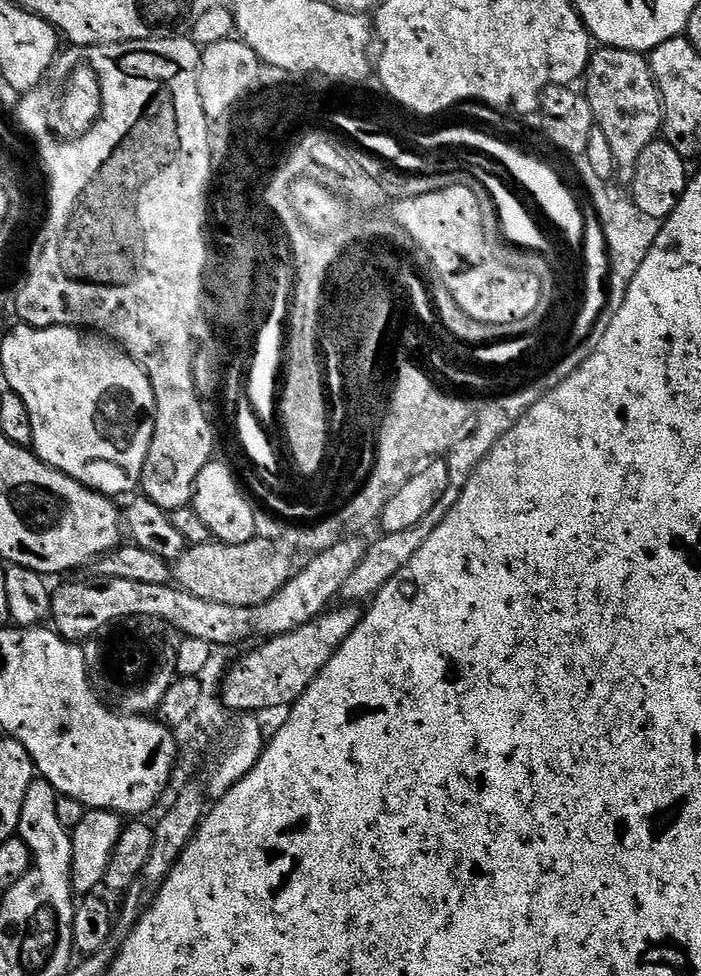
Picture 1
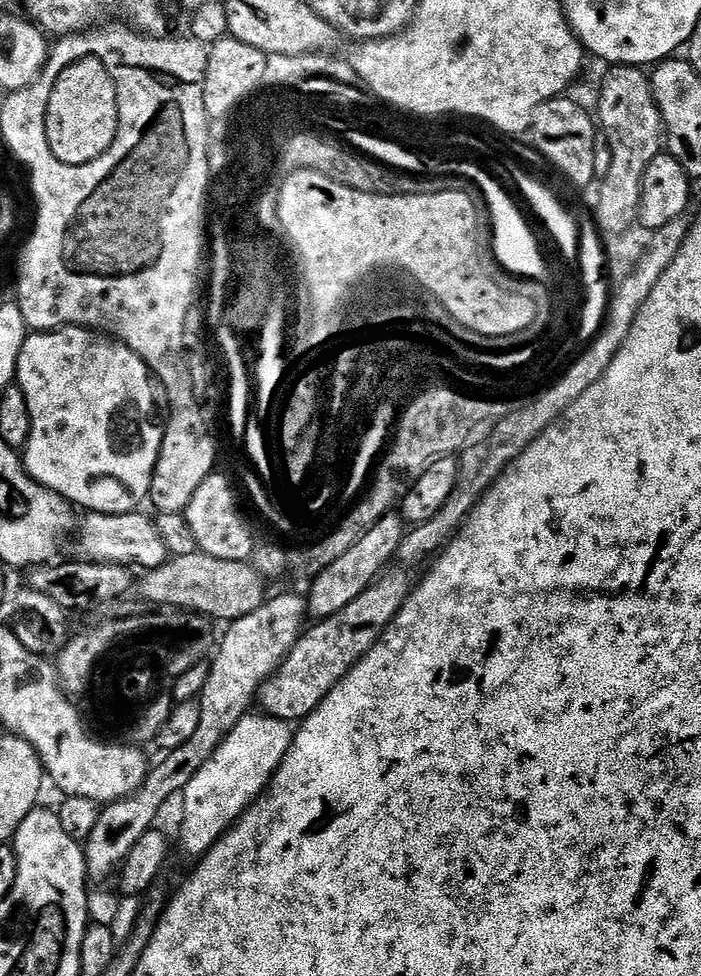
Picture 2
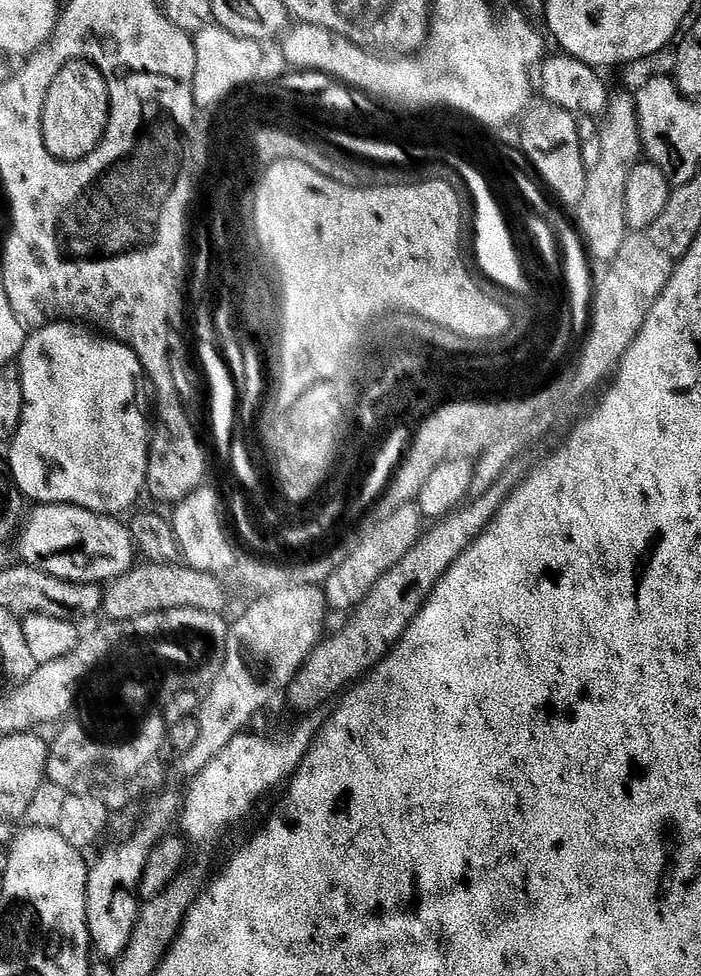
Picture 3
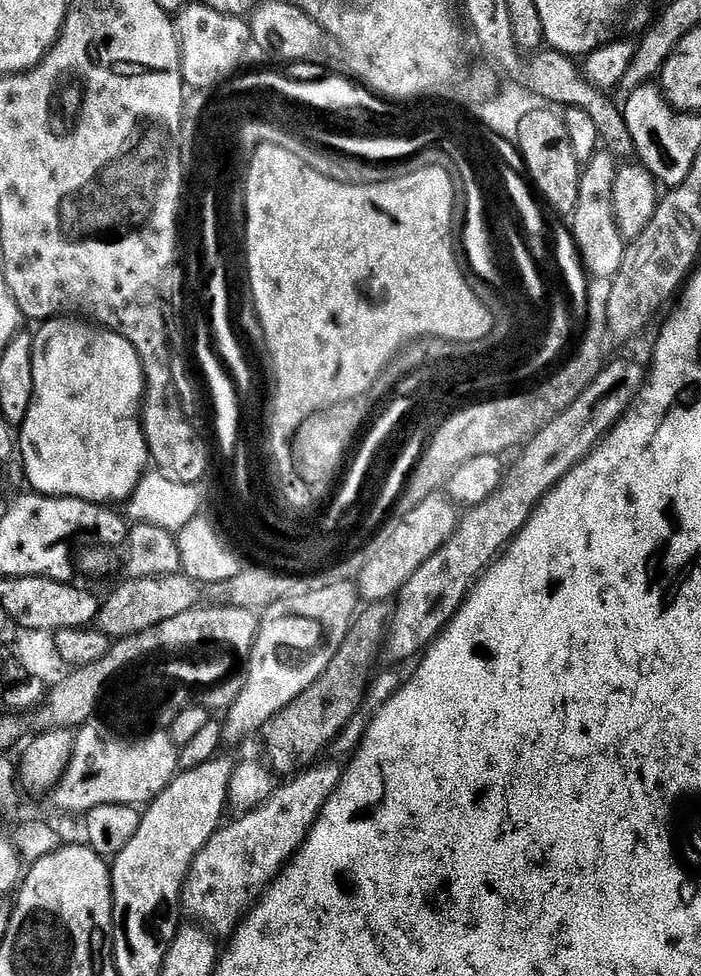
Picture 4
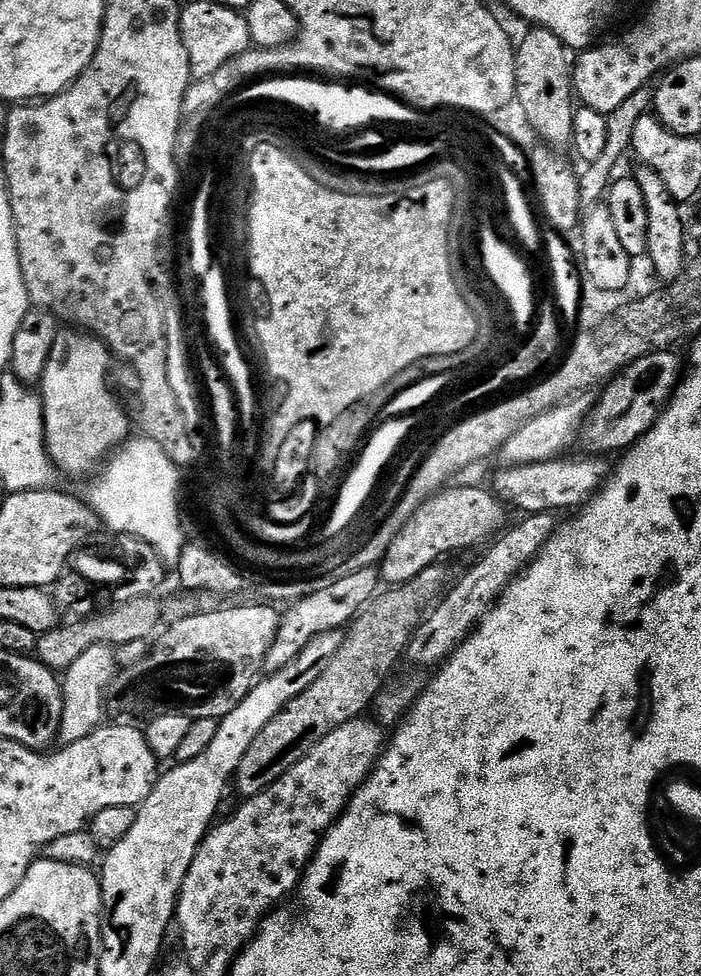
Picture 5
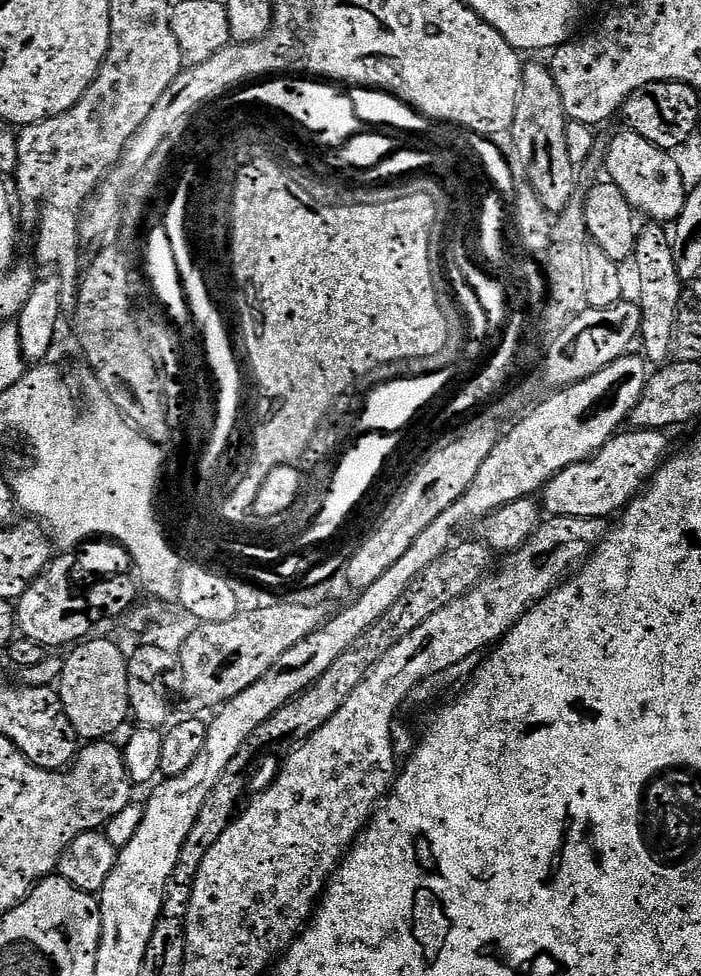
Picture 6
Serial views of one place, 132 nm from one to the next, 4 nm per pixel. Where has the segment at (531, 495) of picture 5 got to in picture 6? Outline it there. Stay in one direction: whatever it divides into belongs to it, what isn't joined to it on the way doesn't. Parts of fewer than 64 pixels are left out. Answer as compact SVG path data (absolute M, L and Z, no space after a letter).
M660 430L621 431L604 443L596 455L568 468L548 481L542 489L542 508L549 517L577 516L578 518L615 517L648 487L656 471L669 455L668 440Z

